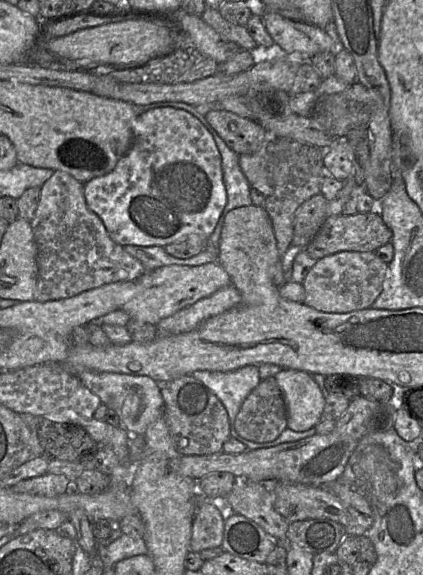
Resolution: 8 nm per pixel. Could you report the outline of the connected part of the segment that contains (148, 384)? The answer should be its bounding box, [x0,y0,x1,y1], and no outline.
[73,370,163,436]

